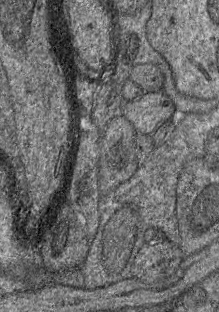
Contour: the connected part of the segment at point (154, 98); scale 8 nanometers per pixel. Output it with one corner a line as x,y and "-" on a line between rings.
159,90
144,92
140,97
124,102
121,114
133,125
136,133
150,135
159,123
178,113
171,99

